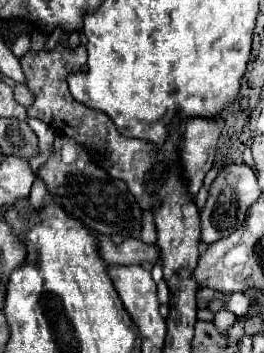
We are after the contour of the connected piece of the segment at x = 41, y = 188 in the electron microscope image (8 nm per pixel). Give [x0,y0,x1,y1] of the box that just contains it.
[31,178,47,208]

